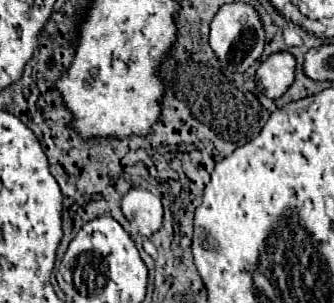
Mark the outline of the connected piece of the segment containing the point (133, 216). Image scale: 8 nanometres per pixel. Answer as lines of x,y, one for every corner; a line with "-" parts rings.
131,188
123,196
123,214
129,222
135,222
141,236
153,236
163,222
161,200
145,188

